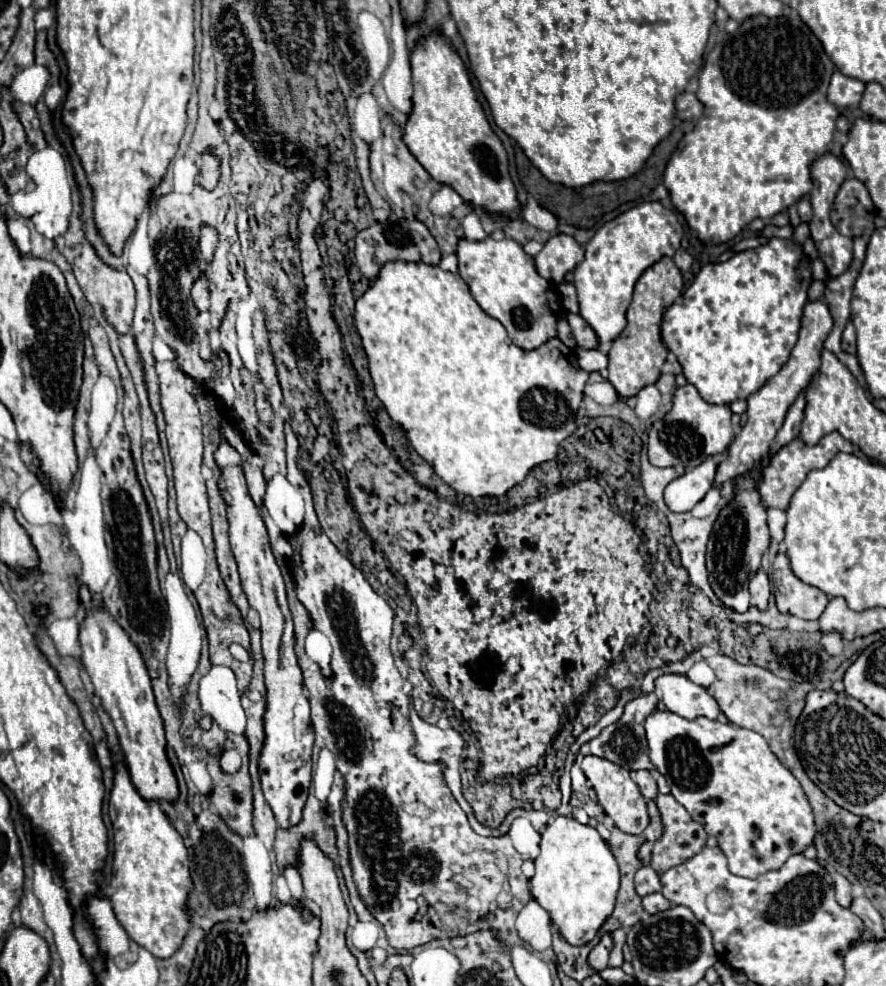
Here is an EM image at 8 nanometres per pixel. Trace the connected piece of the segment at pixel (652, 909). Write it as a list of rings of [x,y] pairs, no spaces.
[[[655,893],[655,895],[645,895],[643,897],[643,907],[645,907],[647,913],[659,913],[659,911],[669,909],[671,903],[661,893]]]

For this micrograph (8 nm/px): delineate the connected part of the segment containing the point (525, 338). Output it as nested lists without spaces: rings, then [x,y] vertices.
[[[459,239],[457,243],[459,275],[467,283],[471,297],[481,305],[481,309],[499,319],[507,329],[511,341],[523,349],[537,349],[545,341],[557,335],[559,303],[555,299],[555,287],[543,279],[523,247],[513,239],[493,239],[483,241]]]

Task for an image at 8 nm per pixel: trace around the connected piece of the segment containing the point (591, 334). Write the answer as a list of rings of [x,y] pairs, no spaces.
[[[567,313],[567,323],[569,323],[573,337],[581,349],[595,349],[599,345],[595,331],[589,327],[589,323],[581,315]]]

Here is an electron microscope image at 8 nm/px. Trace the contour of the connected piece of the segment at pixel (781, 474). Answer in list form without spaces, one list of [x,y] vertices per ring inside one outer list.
[[[837,431],[825,435],[815,447],[807,447],[801,439],[793,439],[791,443],[787,443],[785,447],[781,447],[777,453],[773,453],[773,457],[769,459],[769,463],[761,469],[761,479],[759,479],[757,487],[759,487],[759,495],[761,495],[763,503],[767,507],[787,509],[789,501],[791,501],[791,497],[795,493],[795,489],[803,483],[805,475],[811,469],[823,469],[835,457],[835,453],[851,453],[851,451],[853,451],[851,441],[847,441],[845,437],[841,437],[841,433],[837,433]]]

